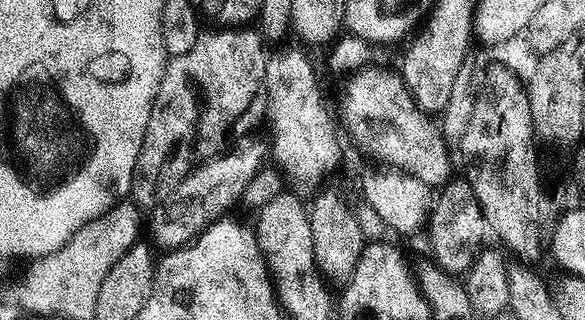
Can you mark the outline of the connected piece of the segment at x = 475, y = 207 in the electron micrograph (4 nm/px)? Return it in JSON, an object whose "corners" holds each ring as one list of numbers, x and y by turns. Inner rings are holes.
{"corners":[[455,174,446,184,438,189,433,200,433,207,425,225,425,233,431,239,431,252,436,264,440,264,446,272,452,274,466,273,475,263,480,251,479,243,483,234,488,233,489,227,483,216,482,206,479,205,473,186,467,181,466,175],[460,272,460,273,459,273]]}

